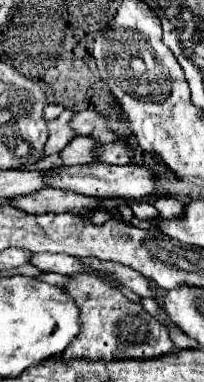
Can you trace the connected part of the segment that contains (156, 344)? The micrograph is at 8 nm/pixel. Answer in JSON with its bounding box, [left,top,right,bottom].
[56,275,172,361]

